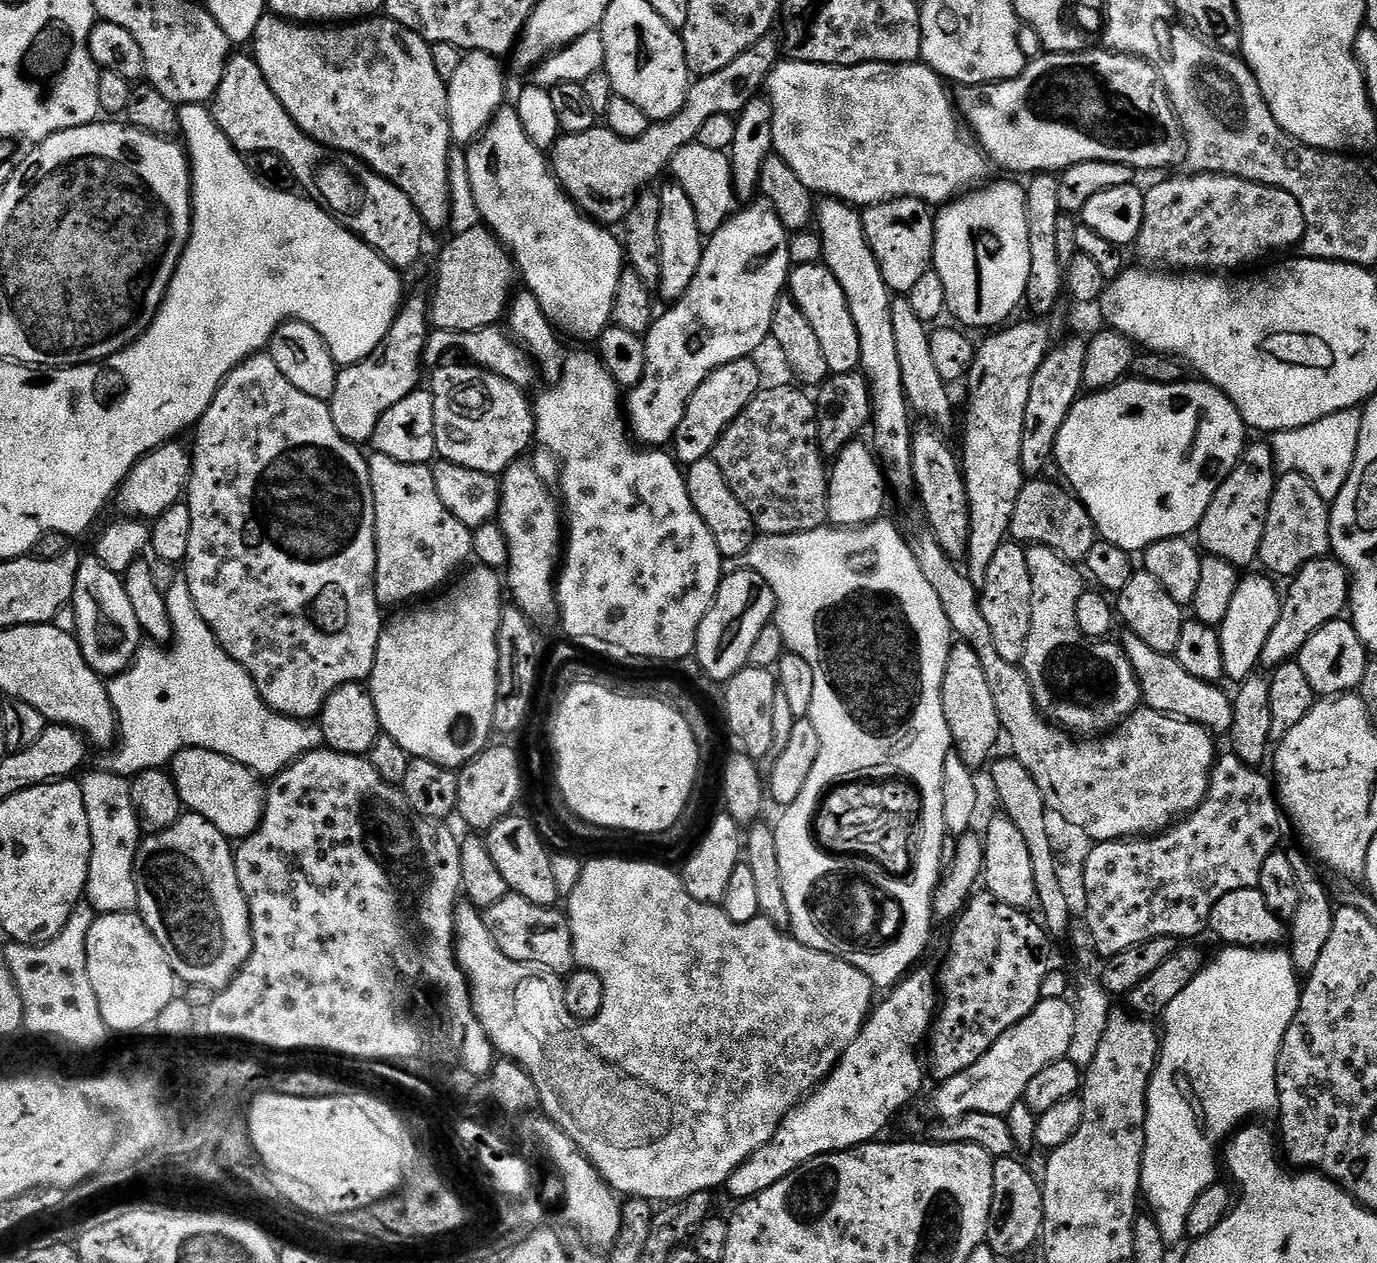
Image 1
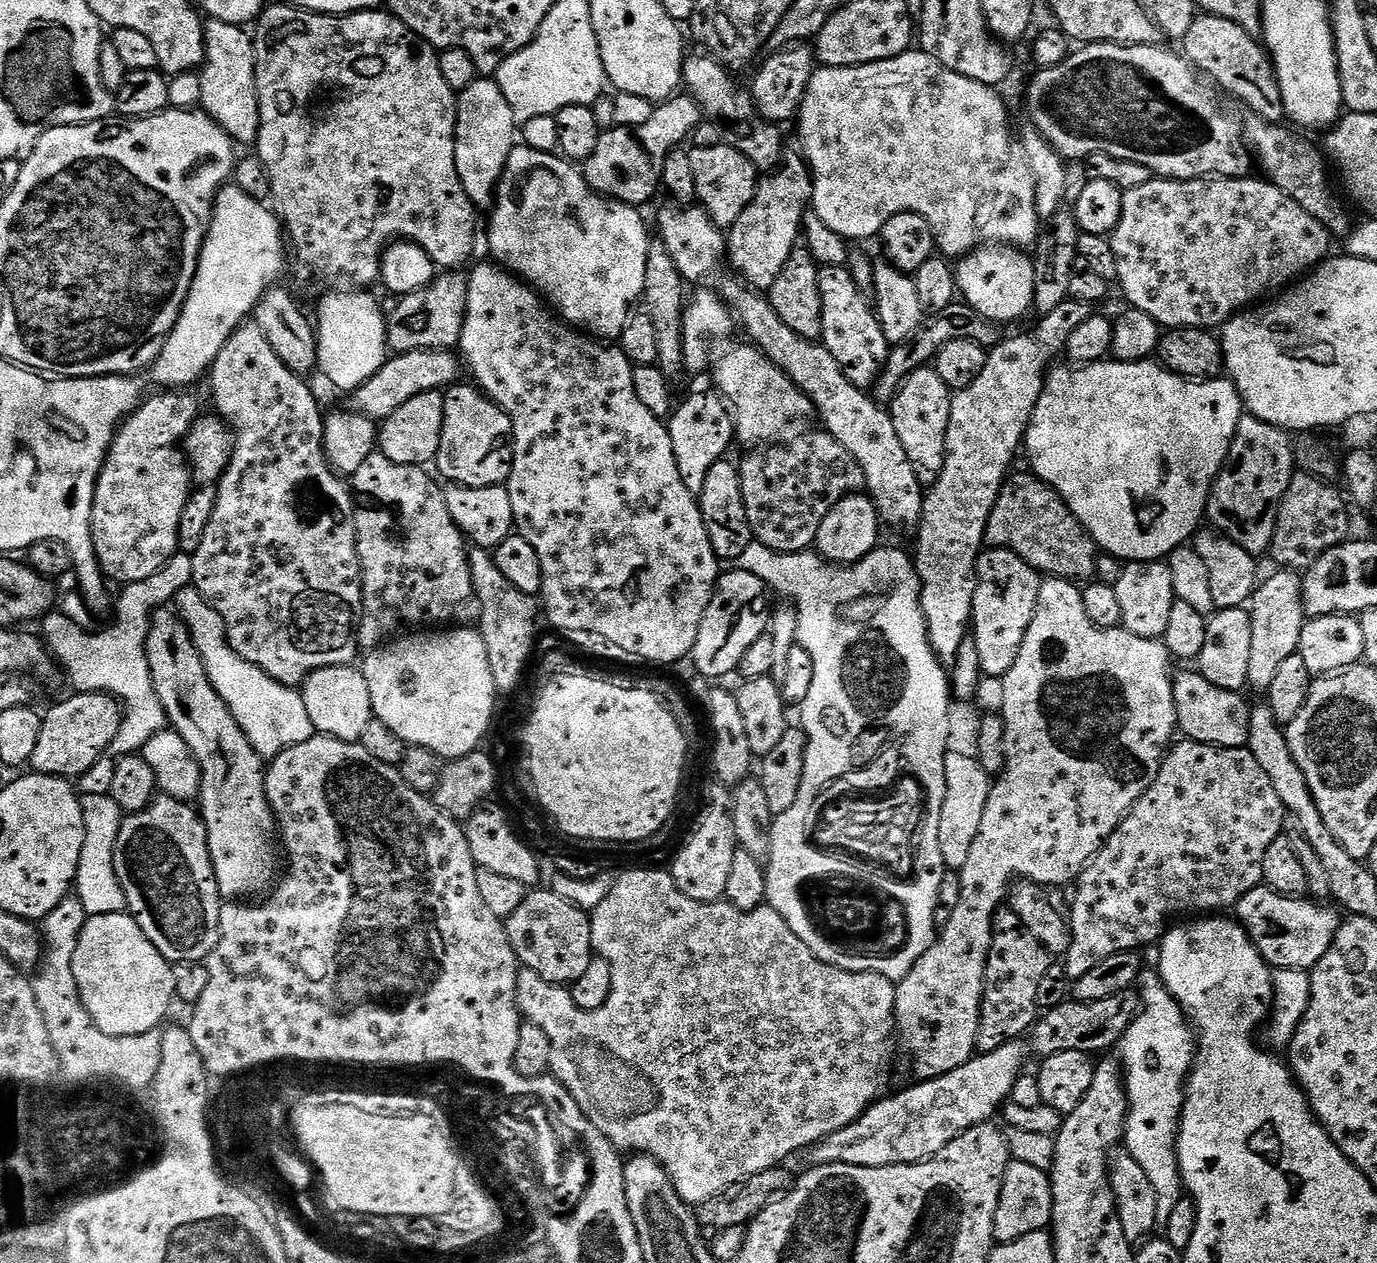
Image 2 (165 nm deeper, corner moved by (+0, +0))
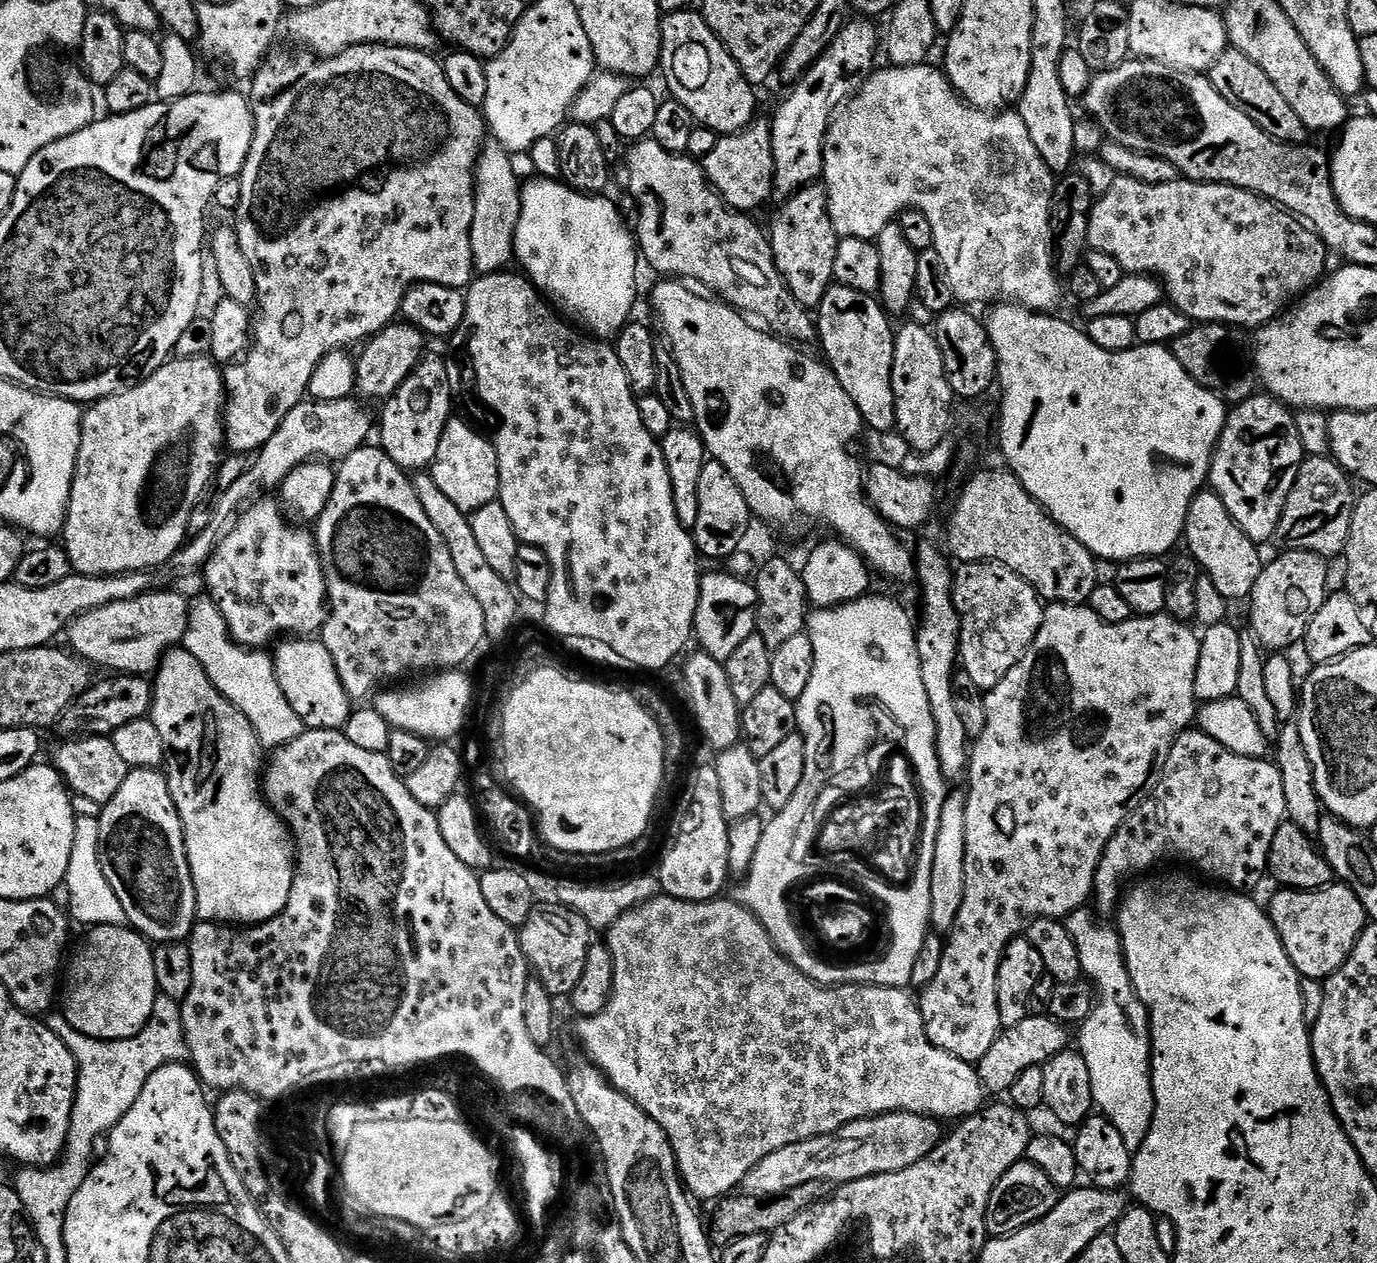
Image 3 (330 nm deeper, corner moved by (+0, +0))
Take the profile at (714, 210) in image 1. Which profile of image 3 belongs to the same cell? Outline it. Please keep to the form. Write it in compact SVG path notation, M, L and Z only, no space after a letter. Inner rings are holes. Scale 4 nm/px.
M757 118L741 132L720 136L714 150L704 156L702 163L712 187L732 209L745 214L755 213L755 208L760 208L768 199L773 199L776 187L771 123L767 119Z

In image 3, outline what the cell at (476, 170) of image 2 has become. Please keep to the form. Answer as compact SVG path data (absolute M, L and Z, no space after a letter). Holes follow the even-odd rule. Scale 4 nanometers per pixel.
M497 142L485 143L483 152L480 153L480 161L476 164L476 197L474 198L474 222L470 234L470 246L472 247L472 267L477 273L502 272L513 263L516 253L516 231L519 226L519 218L523 212L522 180L514 174L512 157L501 144Z

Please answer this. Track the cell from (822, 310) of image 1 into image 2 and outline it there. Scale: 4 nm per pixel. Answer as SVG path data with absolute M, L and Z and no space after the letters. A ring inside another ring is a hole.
M847 267L842 268L820 268L820 293L822 294L822 330L824 335L822 343L838 358L842 366L842 374L854 386L868 390L876 383L877 376L884 369L884 363L888 360L890 351L890 337L885 334L880 325L879 315L874 311L873 305L865 293L857 286Z

